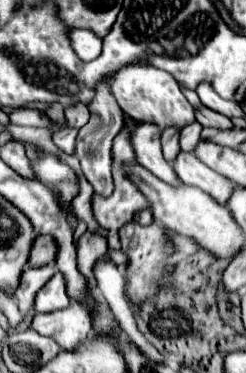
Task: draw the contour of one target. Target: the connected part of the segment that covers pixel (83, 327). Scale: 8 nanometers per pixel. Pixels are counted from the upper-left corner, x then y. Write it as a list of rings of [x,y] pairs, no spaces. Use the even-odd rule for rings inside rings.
[[[70,302],[70,306],[64,310],[36,314],[32,328],[54,338],[62,350],[72,350],[76,344],[88,338],[92,332],[92,322],[88,322],[88,310],[84,310],[80,302]]]

